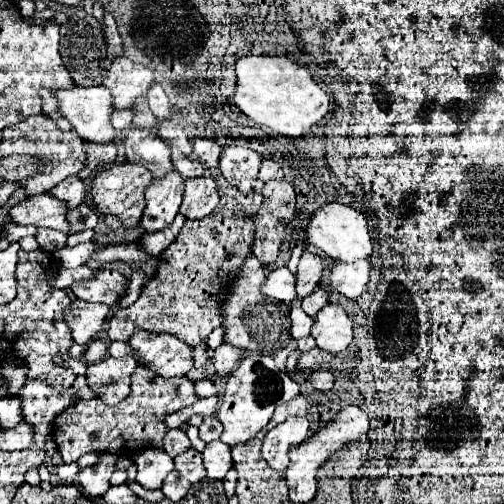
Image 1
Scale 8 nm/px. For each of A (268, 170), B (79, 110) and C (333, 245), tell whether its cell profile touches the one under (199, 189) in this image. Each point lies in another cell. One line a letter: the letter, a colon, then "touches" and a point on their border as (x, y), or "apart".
A: apart
B: apart
C: apart

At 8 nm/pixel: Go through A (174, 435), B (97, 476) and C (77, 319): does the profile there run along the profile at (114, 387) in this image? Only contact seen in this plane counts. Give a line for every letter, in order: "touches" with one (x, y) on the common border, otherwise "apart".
A: apart
B: apart
C: apart

